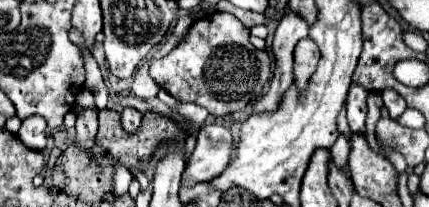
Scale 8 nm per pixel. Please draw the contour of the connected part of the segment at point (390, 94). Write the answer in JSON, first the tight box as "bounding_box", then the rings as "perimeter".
{"bounding_box":[381,88,407,120],"perimeter":[[[385,88],[385,92],[381,92],[381,96],[383,96],[383,104],[387,106],[389,116],[391,116],[393,120],[405,112],[407,104],[405,104],[405,100],[401,98],[401,94],[397,94],[397,90]]]}

